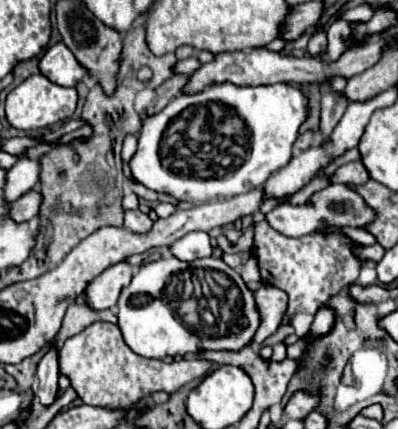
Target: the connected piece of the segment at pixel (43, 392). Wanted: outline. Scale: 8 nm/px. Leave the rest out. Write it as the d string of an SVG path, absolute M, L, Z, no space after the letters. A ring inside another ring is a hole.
M52 346L40 360L36 376L38 376L36 398L40 400L40 404L50 406L54 402L56 390L58 390L58 350L56 350L56 346Z

